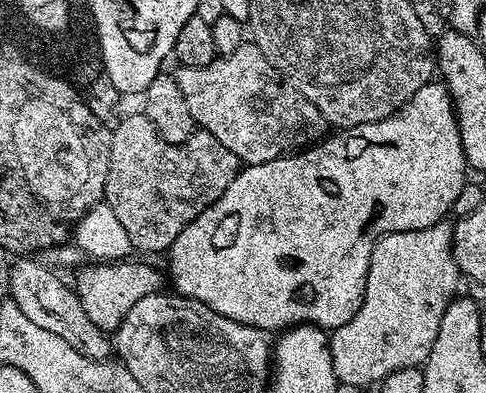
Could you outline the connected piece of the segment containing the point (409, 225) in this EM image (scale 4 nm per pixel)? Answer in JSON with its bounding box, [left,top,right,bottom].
[168,82,468,334]

